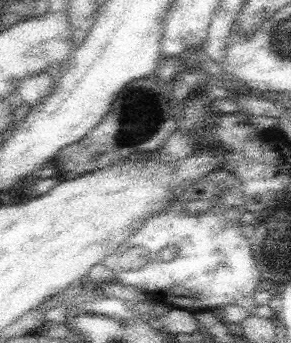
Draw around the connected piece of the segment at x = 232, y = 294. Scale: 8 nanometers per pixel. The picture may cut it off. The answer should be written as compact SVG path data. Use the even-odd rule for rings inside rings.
M228 167L208 173L175 196L161 212L151 216L142 228L130 235L128 244L122 244L102 263L113 270L118 280L122 280L124 284L140 286L152 296L158 294L159 302L168 304L171 309L183 308L194 312L237 304L247 309L250 315L256 314L254 294L263 288L262 276L258 261L255 260L252 240L244 237L240 229L240 216L247 208L239 184L240 179ZM219 182L229 186L222 198L218 198L219 192L214 187ZM193 200L211 200L213 207L204 214L192 213L185 206L189 202L192 204ZM171 245L178 248L177 255L170 262L160 260L160 250ZM132 246L146 246L150 252L150 260L136 272L120 276L122 268L119 256Z

